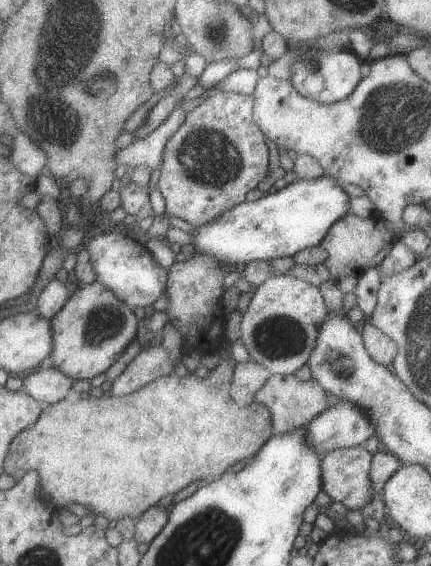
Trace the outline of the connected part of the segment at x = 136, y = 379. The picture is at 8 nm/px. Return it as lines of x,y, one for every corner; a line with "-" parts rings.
163,345
144,347
137,357
114,380
114,396
123,397
145,387
161,376
172,375
176,364

